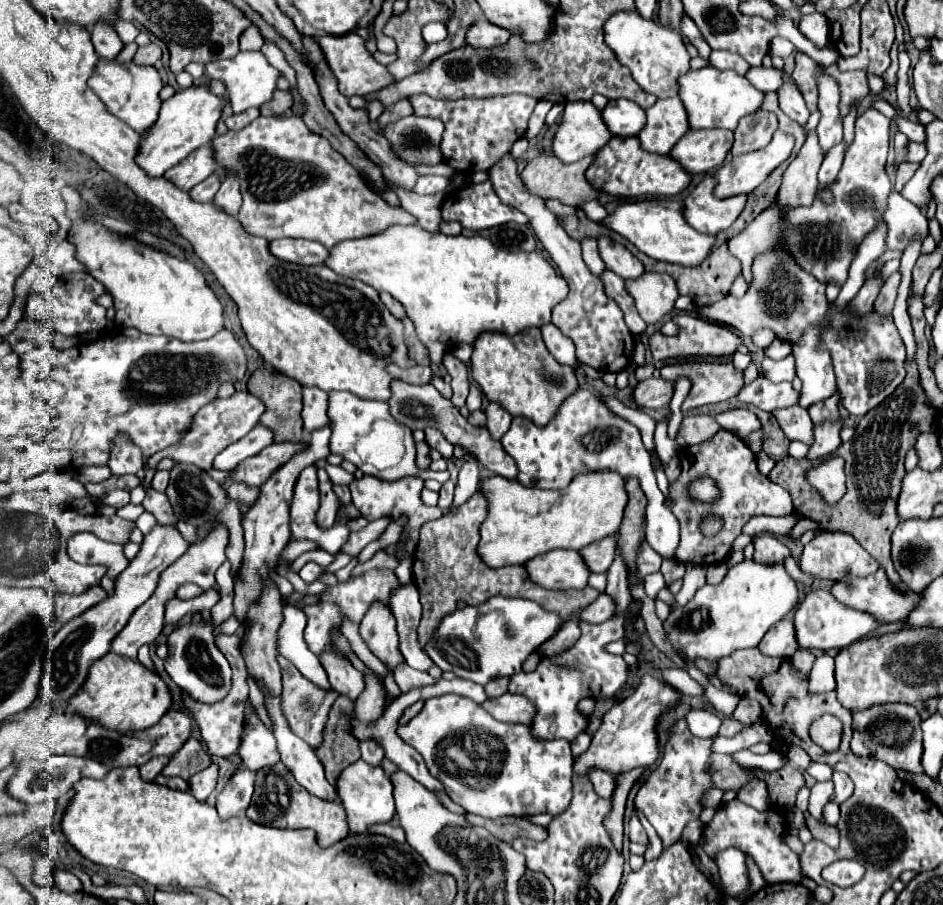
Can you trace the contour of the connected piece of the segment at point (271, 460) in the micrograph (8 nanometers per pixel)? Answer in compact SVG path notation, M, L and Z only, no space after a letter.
M273 443L263 453L257 453L255 457L249 457L247 461L241 461L229 475L231 483L245 483L247 487L259 487L263 485L269 475L281 467L285 461L289 461L297 451L303 451L303 443Z

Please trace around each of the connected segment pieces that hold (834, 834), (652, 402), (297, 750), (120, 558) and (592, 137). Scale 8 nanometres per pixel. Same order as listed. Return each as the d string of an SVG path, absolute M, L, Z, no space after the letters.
M809 821L809 831L817 841L827 843L829 847L839 847L839 829L837 825L821 825L819 821Z
M661 377L639 381L633 389L633 401L645 409L663 409L673 397L673 385Z
M263 687L261 691L263 691L263 705L265 705L265 709L267 709L267 715L269 715L271 723L273 723L273 735L275 735L275 739L277 739L277 751L279 751L279 755L281 755L281 761L283 761L283 763L289 767L289 771L295 775L297 783L299 783L301 787L305 787L311 795L317 795L317 797L321 797L321 799L337 799L337 791L335 791L335 787L325 779L323 765L321 765L321 761L317 759L315 749L309 747L309 745L307 745L303 739L299 739L297 735L293 735L293 731L289 729L287 719L283 717L283 711L281 711L281 695L273 695L273 693L269 693L265 687Z
M79 533L69 539L67 553L77 563L93 563L93 565L105 565L107 577L115 581L121 571L127 569L129 559L123 553L123 545L107 543L97 539L91 533Z
M571 101L553 139L553 155L563 163L595 155L613 135L603 125L601 111L591 101Z

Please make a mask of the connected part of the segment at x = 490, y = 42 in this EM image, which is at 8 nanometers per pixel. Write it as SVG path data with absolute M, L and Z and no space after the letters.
M485 17L475 21L475 25L471 25L471 29L467 31L467 45L473 47L497 47L503 45L509 39L511 33L507 33L507 29L499 29L497 25L491 25Z

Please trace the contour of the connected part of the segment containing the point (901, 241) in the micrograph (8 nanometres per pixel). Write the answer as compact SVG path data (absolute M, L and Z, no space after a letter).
M893 193L889 197L885 221L889 225L889 235L887 235L889 249L903 251L913 235L921 237L927 235L927 217L921 215L921 211L899 193Z

